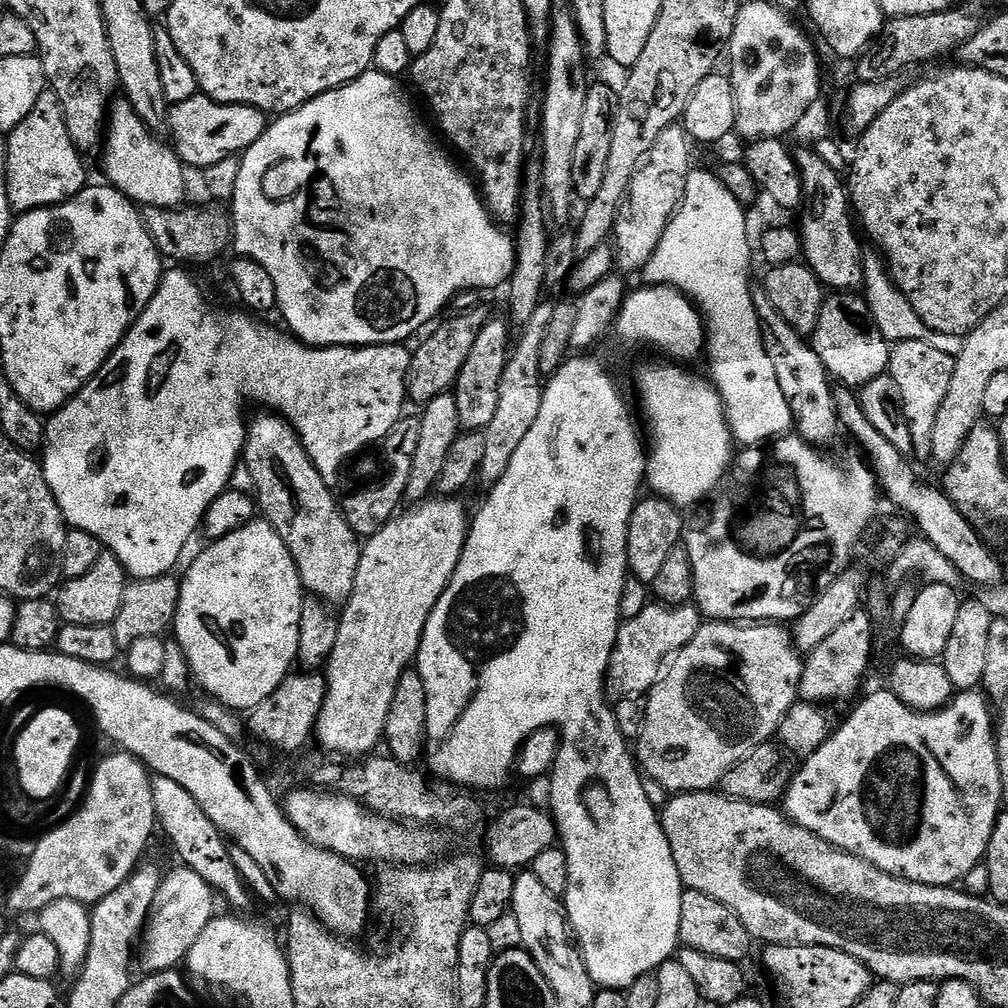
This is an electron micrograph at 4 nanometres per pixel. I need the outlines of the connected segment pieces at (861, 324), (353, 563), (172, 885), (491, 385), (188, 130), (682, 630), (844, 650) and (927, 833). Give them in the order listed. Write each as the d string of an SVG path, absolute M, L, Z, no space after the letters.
M829 295L822 306L816 331L811 333L810 343L818 358L822 358L829 377L843 387L859 390L866 382L887 373L892 350L889 341L878 330L863 295Z
M264 414L247 425L248 437L244 443L242 462L248 467L250 478L254 478L256 490L254 499L262 513L263 519L278 530L278 538L286 542L290 554L300 572L300 580L304 583L305 593L315 599L327 602L332 606L340 606L347 601L354 590L354 578L360 565L361 541L350 530L338 500L332 497L333 489L318 474L314 462L300 445L300 437L292 429L292 425L279 414Z
M177 866L172 873L165 875L160 881L160 889L156 895L156 901L152 907L152 915L148 917L148 926L146 929L146 944L148 940L148 949L144 952L144 964L148 967L149 973L154 972L171 972L177 966L183 965L190 954L190 946L206 930L206 926L212 921L211 900L214 895L214 889L211 885L203 881L194 870Z
M489 318L478 334L466 366L458 374L454 385L454 395L458 402L458 418L460 427L466 432L483 432L493 421L497 411L499 386L502 383L503 371L506 370L509 353L514 345L514 332L508 329L507 319Z
M197 94L194 98L186 98L186 102L178 102L168 109L168 132L170 137L172 136L171 147L175 148L176 155L189 169L205 170L214 166L215 163L222 162L223 159L239 157L247 152L250 146L254 146L258 138L262 138L269 123L269 117L256 108L241 104L219 104L203 94Z
M649 602L638 618L625 620L616 632L616 645L610 658L606 688L616 698L640 698L651 692L666 671L666 665L698 634L702 617L695 603L674 608Z
M855 612L850 622L838 626L838 630L818 646L818 650L807 653L798 689L801 701L829 706L850 699L859 690L872 660L872 620L866 612Z
M891 690L883 691L866 697L849 716L848 721L837 732L835 729L829 735L828 741L809 760L799 765L782 801L782 811L798 826L810 830L810 834L818 834L823 840L833 844L835 848L841 848L844 852L854 854L878 866L878 870L886 874L939 888L959 885L970 870L974 870L987 857L990 834L994 834L996 819L1002 815L1000 803L1006 800L1006 793L1002 790L1000 750L998 732L994 727L994 712L992 716L993 705L983 691L973 690L953 695L948 705L938 712L915 712L912 708L907 708Z

